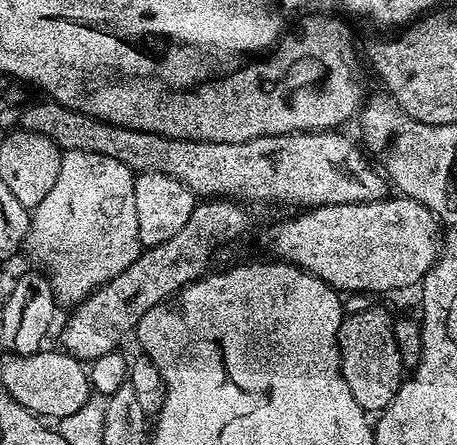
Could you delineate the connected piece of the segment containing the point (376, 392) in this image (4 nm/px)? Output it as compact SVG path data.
M364 308L361 312L345 315L340 324L338 342L340 343L340 369L354 402L362 406L366 414L379 414L396 397L406 369L400 357L398 342L394 342L392 329L394 316L384 308Z

